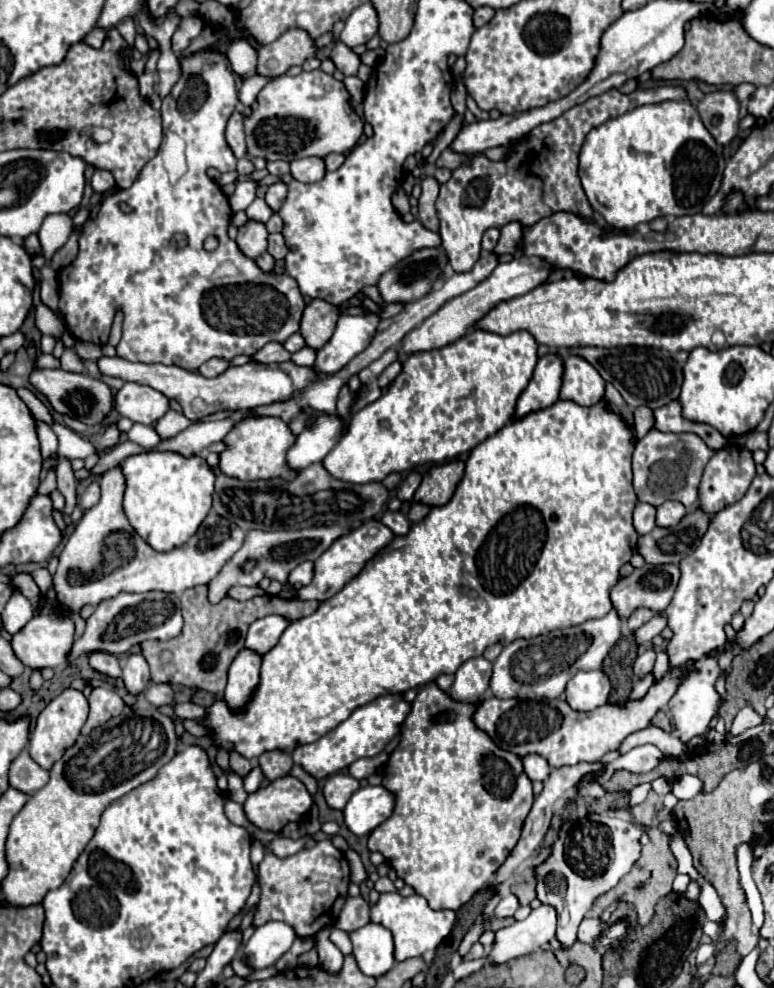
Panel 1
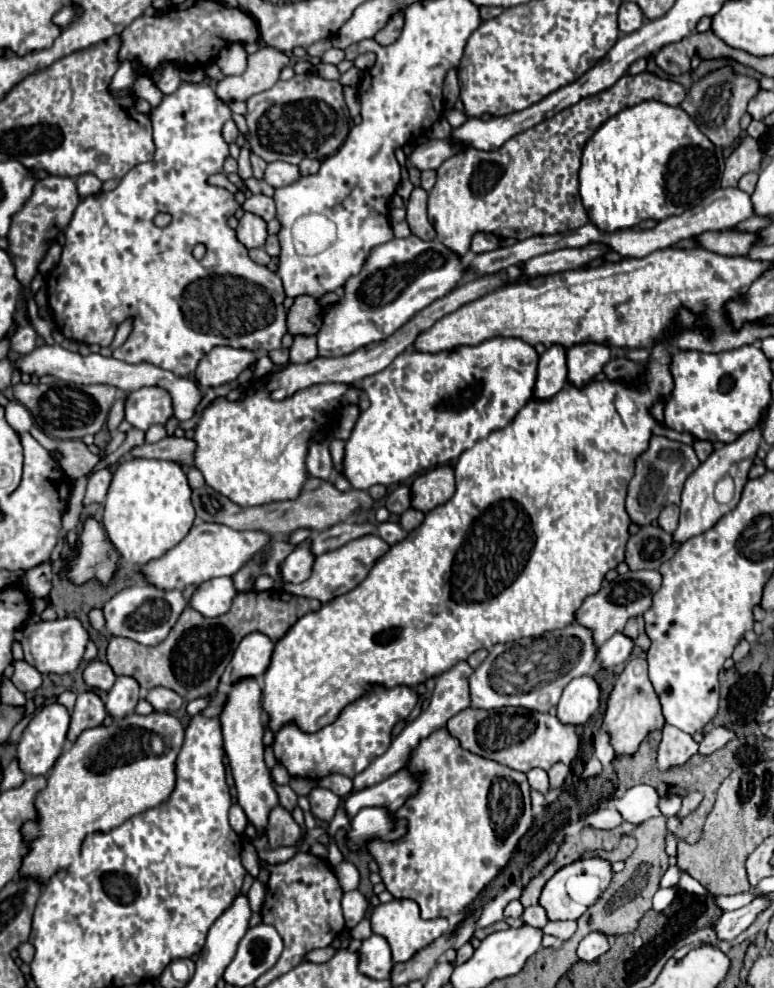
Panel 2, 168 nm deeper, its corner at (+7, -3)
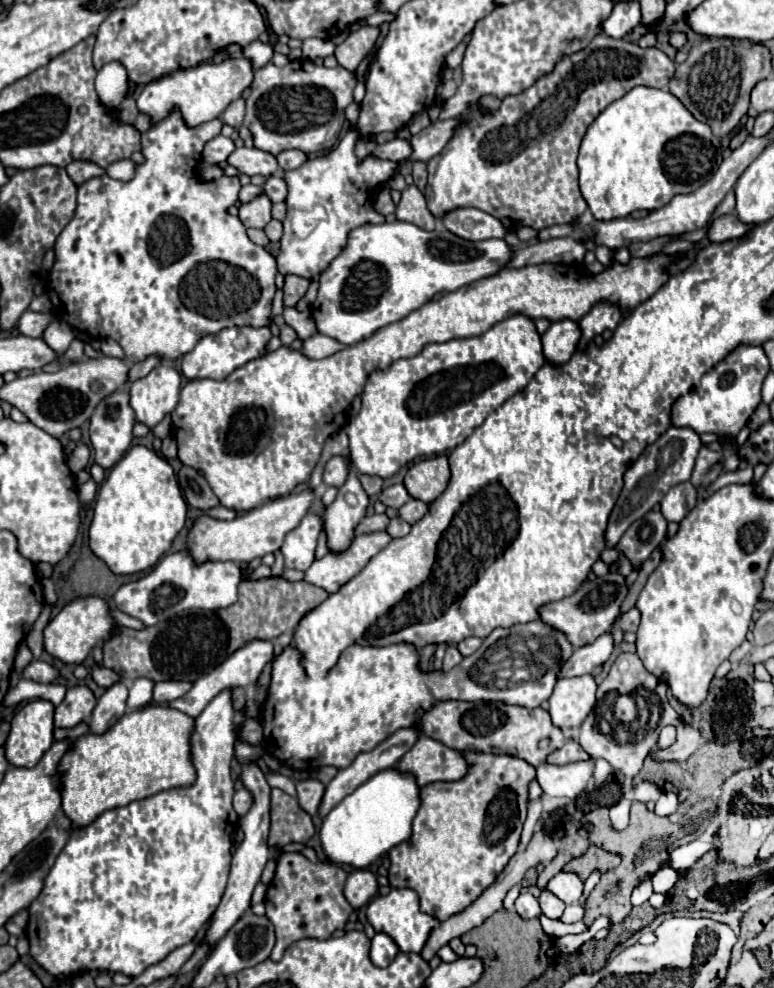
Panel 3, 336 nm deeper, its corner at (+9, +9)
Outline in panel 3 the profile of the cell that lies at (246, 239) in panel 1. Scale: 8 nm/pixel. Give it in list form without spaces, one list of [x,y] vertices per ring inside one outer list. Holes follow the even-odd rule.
[[[266,193],[258,195],[254,201],[250,203],[242,203],[240,205],[240,221],[246,225],[246,227],[256,227],[256,229],[262,229],[270,223],[272,215],[270,215],[270,209],[272,209],[272,201],[268,199]]]

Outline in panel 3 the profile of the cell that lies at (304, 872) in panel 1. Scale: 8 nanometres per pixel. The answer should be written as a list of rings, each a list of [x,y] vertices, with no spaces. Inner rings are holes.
[[[282,853],[276,863],[276,877],[266,893],[266,917],[274,925],[276,945],[270,953],[272,961],[280,961],[284,949],[304,937],[328,939],[336,929],[344,929],[352,905],[344,897],[348,873],[338,865],[316,865],[300,853]]]

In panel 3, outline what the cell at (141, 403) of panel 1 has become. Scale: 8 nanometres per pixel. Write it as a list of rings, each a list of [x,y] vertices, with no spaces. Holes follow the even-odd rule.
[[[158,365],[146,377],[136,379],[130,385],[130,405],[136,411],[136,419],[152,429],[164,419],[164,415],[172,413],[172,409],[178,405],[178,393],[180,393],[180,373],[172,365]]]

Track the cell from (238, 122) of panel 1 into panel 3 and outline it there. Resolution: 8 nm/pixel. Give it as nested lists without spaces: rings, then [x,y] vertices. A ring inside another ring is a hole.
[[[240,97],[240,99],[236,99],[234,103],[228,105],[228,109],[226,109],[224,115],[222,115],[222,121],[224,121],[226,125],[238,127],[238,125],[242,125],[242,119],[244,119],[244,99]]]

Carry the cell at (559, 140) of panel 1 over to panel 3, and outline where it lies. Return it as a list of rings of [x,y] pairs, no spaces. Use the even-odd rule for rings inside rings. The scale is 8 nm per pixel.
[[[596,35],[584,49],[572,53],[572,55],[564,55],[550,73],[546,73],[544,77],[540,77],[532,87],[524,89],[522,91],[522,101],[502,101],[502,105],[494,111],[494,113],[482,113],[478,111],[476,105],[468,105],[468,109],[460,115],[460,123],[454,131],[454,135],[450,137],[450,141],[446,143],[446,147],[428,161],[428,185],[426,185],[426,201],[430,203],[428,209],[430,213],[440,219],[444,213],[448,213],[448,209],[456,209],[456,207],[476,207],[480,211],[488,211],[490,215],[494,215],[496,219],[502,221],[502,225],[508,229],[508,231],[518,231],[520,227],[528,225],[528,227],[534,227],[534,229],[544,229],[544,227],[552,227],[552,225],[560,225],[560,223],[570,223],[574,221],[578,215],[582,215],[586,211],[586,201],[580,193],[580,187],[578,187],[578,167],[576,167],[576,159],[578,159],[578,149],[580,149],[580,141],[588,129],[588,125],[598,117],[600,111],[604,111],[610,103],[614,103],[616,99],[624,97],[628,89],[634,89],[636,85],[644,85],[644,87],[658,87],[658,89],[666,89],[668,81],[674,77],[674,71],[676,71],[676,65],[670,57],[666,57],[660,49],[656,47],[648,47],[648,49],[642,49],[636,41],[630,41],[626,37],[622,39],[612,39],[612,37],[606,37],[606,35]]]

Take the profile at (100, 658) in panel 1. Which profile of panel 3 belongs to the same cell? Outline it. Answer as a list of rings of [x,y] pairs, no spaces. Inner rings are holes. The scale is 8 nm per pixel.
[[[94,667],[92,677],[94,677],[96,685],[100,685],[100,687],[104,687],[104,689],[108,689],[108,687],[112,687],[114,683],[120,681],[120,675],[118,675],[118,673],[112,673],[110,669],[104,669],[104,667]]]

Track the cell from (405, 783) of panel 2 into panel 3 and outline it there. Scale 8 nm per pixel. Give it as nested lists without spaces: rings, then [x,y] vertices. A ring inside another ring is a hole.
[[[418,737],[416,745],[400,759],[400,769],[412,769],[420,787],[434,781],[460,781],[468,775],[468,761],[456,749],[430,737]]]

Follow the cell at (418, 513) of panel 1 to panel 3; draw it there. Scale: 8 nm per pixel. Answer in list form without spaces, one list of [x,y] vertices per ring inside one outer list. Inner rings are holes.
[[[410,499],[406,505],[400,507],[400,517],[402,517],[406,523],[414,525],[416,521],[420,521],[420,519],[426,515],[426,511],[428,511],[428,505],[426,505],[424,501]]]

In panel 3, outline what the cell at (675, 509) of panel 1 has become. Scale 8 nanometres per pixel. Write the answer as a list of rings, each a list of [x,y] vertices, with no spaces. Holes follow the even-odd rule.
[[[686,481],[686,483],[672,487],[666,493],[666,497],[660,503],[660,509],[662,509],[662,515],[666,517],[666,521],[680,523],[696,507],[696,503],[698,503],[696,487],[690,481]]]

